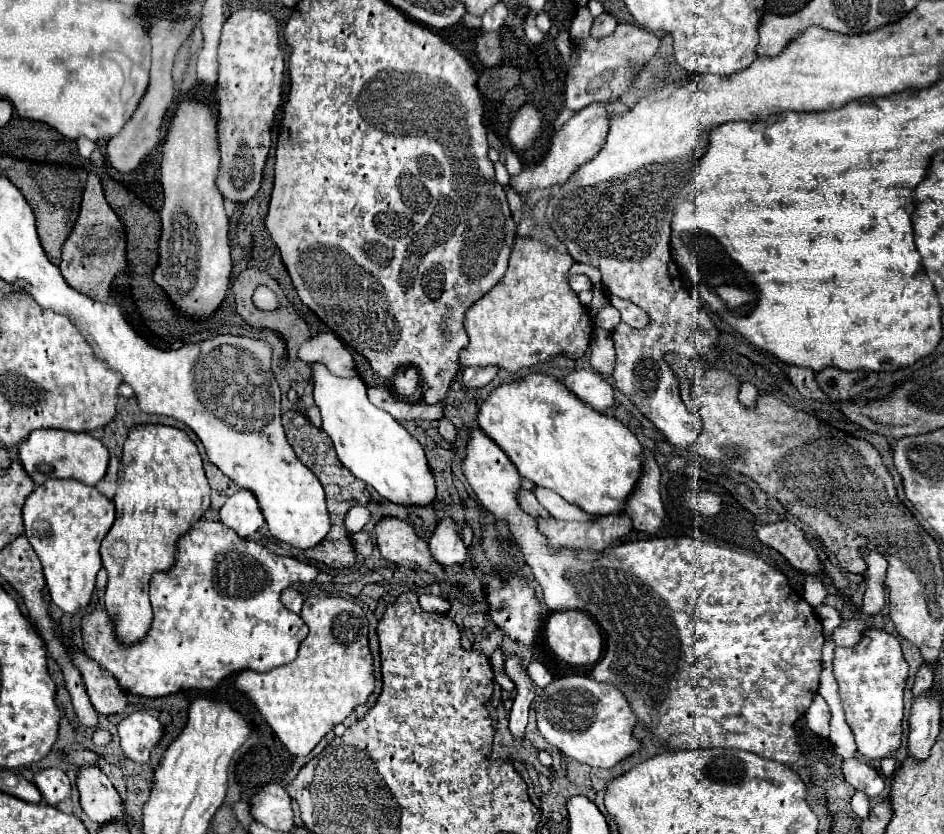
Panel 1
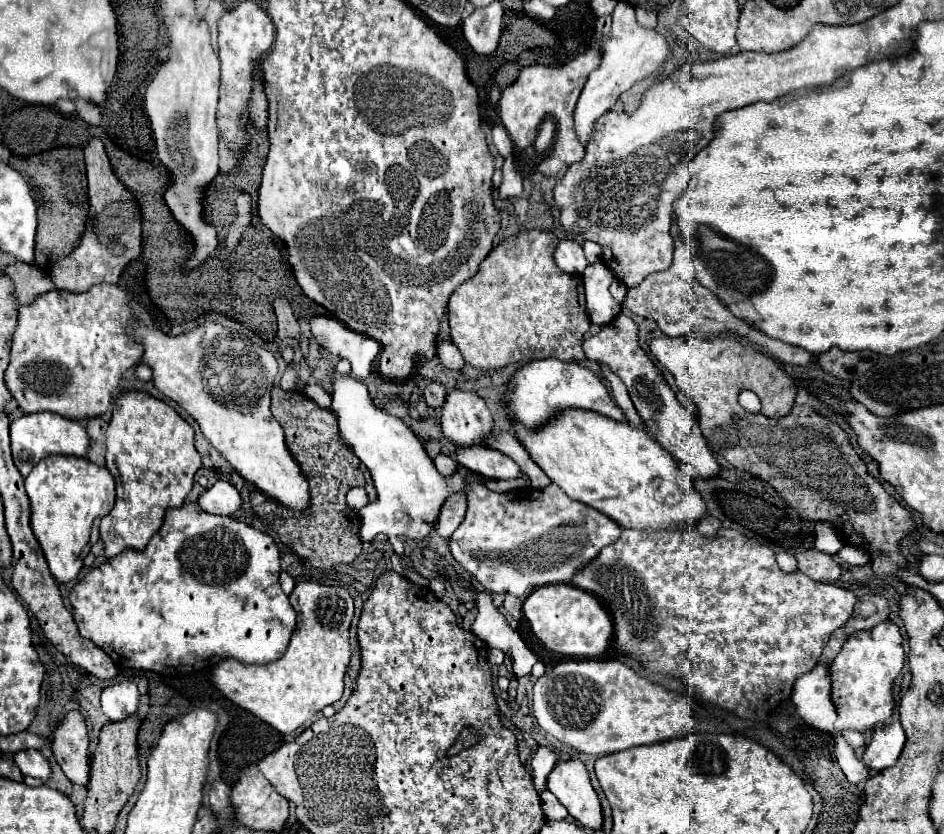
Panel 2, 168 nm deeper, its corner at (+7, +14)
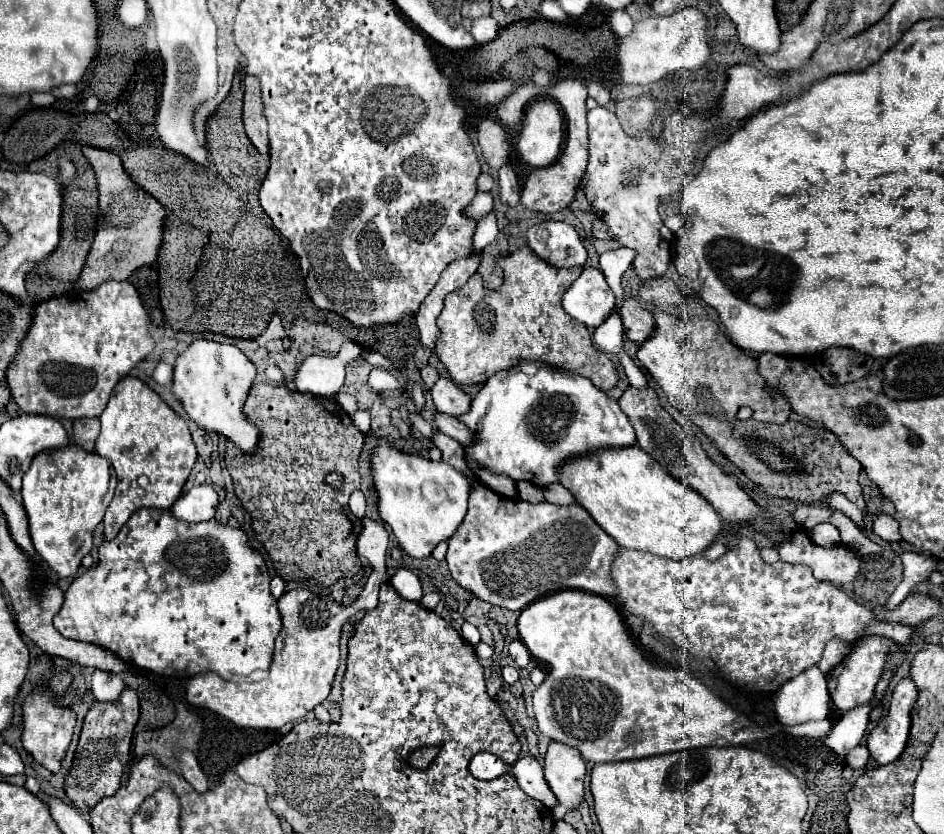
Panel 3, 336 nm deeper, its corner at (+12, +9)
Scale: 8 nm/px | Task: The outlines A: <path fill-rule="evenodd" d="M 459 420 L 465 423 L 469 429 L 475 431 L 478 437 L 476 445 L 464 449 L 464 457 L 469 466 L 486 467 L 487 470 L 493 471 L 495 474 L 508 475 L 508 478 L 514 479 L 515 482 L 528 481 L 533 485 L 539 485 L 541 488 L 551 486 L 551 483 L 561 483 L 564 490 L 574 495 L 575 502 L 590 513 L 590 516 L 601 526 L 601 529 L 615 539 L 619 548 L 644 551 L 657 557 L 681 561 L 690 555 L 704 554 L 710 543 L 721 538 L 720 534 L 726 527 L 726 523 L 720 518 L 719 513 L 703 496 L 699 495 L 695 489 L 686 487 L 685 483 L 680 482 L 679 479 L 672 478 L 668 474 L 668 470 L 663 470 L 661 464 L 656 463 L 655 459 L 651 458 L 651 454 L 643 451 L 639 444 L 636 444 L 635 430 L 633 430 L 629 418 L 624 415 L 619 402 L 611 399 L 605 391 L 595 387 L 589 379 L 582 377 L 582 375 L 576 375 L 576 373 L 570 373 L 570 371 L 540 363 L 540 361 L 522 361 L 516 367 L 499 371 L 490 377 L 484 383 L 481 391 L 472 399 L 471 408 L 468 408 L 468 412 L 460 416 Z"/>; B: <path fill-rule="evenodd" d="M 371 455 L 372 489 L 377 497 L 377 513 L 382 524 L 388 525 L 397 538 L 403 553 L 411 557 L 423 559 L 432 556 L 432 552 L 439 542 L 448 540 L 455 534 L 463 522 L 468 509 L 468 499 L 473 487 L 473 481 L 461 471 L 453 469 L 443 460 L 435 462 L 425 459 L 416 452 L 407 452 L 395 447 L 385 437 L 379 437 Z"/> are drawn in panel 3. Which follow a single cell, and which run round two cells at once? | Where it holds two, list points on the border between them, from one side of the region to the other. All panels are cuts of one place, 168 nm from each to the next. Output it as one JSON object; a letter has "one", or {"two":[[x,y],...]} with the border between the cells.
{"A":{"two":[[635,444],[600,448],[581,456],[571,457],[557,470],[558,481]]},"B":"one"}

